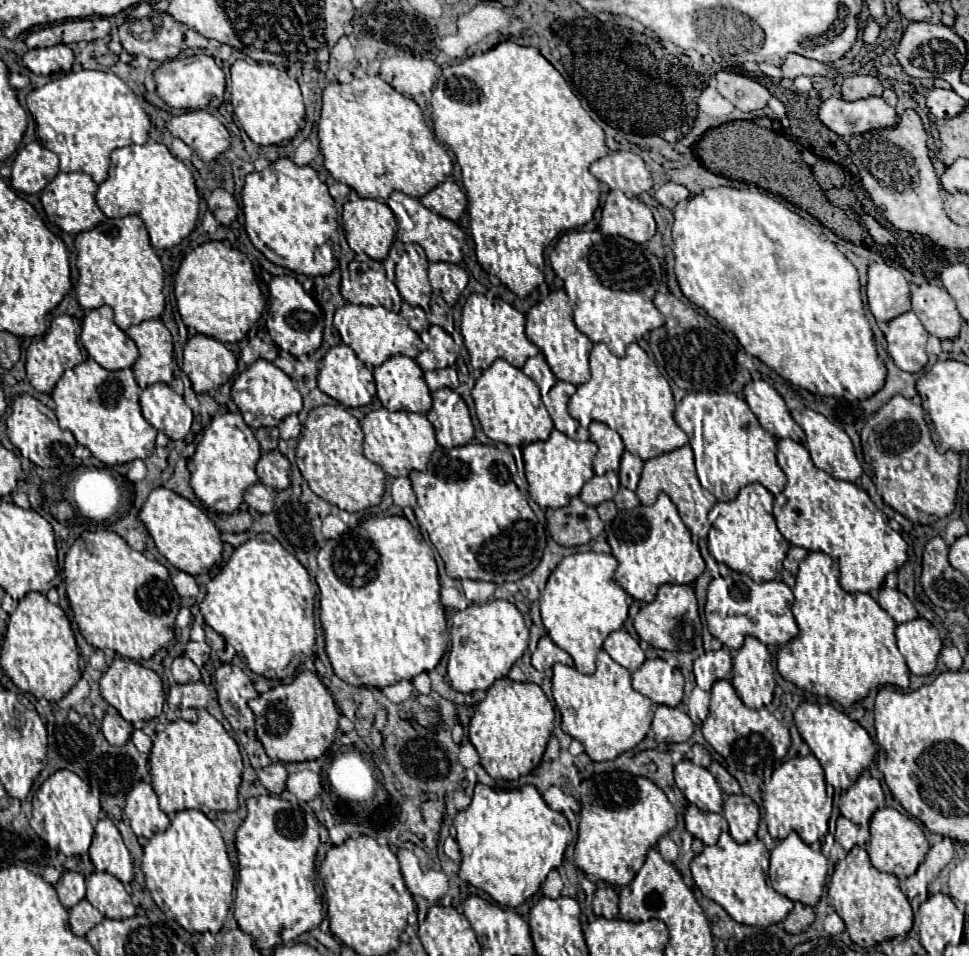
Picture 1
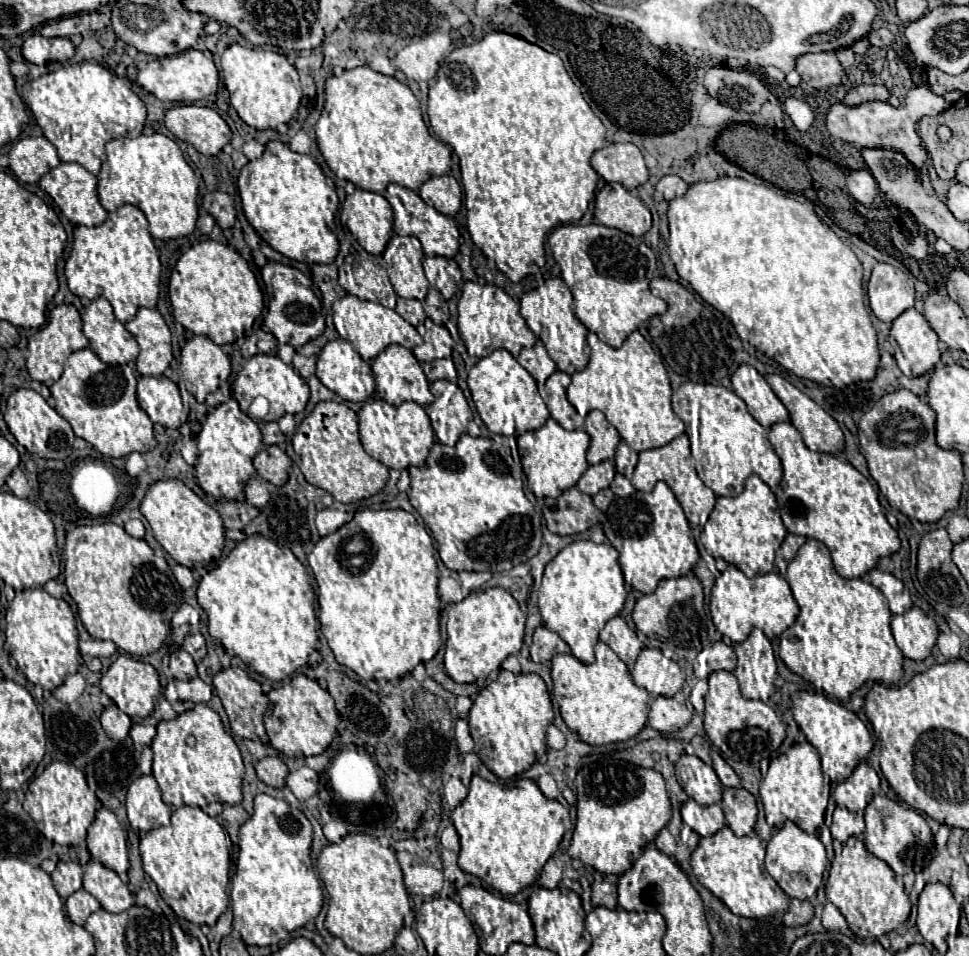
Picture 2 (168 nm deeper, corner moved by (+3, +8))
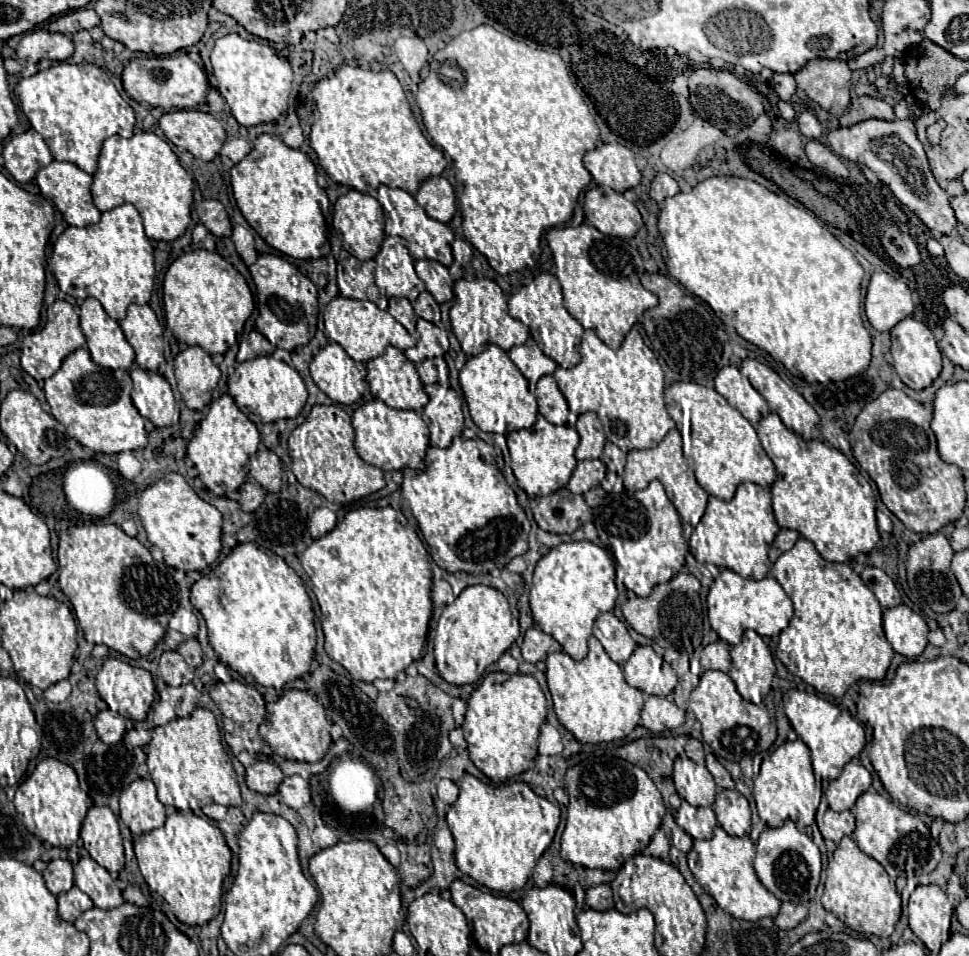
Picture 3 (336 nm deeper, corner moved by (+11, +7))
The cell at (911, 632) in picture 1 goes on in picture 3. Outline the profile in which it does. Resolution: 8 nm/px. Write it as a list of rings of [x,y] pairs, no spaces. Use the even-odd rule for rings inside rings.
[[[897,605],[883,611],[883,629],[895,653],[917,657],[927,645],[927,623],[907,605]]]

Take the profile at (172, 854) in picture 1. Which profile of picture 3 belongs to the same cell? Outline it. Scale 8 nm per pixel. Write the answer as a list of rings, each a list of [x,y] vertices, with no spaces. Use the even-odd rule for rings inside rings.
[[[175,811],[167,815],[161,829],[143,833],[135,841],[139,869],[151,891],[159,893],[173,915],[185,925],[205,925],[221,911],[223,879],[231,873],[231,849],[223,833],[193,813]]]

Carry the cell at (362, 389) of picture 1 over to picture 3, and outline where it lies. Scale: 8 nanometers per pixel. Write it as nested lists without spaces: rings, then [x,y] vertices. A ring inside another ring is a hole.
[[[327,343],[309,363],[315,385],[335,403],[353,405],[365,391],[365,363],[353,361],[339,343]]]

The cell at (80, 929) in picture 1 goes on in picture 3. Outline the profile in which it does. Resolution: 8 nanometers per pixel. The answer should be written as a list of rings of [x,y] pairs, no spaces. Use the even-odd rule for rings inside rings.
[[[73,887],[67,893],[61,893],[57,897],[57,901],[59,901],[59,915],[69,923],[75,923],[75,919],[81,913],[85,913],[87,909],[93,907],[93,901],[79,887]]]

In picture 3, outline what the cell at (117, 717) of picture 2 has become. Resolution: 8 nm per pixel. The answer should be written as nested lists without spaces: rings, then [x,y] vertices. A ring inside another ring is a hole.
[[[105,709],[105,711],[97,713],[95,729],[97,729],[97,735],[101,737],[101,741],[105,741],[107,745],[115,745],[125,735],[125,719],[119,713]]]

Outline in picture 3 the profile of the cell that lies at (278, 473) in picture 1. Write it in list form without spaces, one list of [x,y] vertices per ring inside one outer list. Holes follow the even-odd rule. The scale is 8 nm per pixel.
[[[259,447],[259,451],[249,457],[249,477],[255,479],[261,487],[265,487],[271,493],[277,493],[281,489],[283,469],[281,459],[267,447]]]

